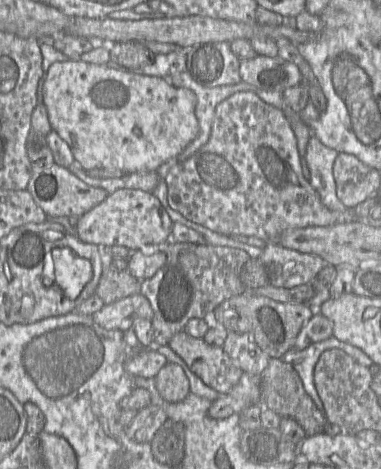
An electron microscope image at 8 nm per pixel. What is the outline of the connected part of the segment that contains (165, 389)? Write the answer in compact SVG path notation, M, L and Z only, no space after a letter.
M166 363L155 377L160 396L167 402L183 401L190 393L190 384L183 369L175 363Z

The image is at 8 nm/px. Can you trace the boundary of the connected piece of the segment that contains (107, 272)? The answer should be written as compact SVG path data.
M100 247L100 255L103 268L95 294L102 299L104 304L111 304L137 294L139 280L128 270L117 270L111 263L113 257L106 252L104 247Z

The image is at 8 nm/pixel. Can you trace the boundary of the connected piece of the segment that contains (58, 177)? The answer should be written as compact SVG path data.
M56 163L43 168L32 168L27 190L48 217L82 216L108 196L107 191L103 188L87 185L67 168Z

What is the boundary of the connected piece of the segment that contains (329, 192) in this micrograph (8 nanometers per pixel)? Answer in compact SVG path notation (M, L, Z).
M312 135L306 149L306 162L310 170L309 182L318 192L322 203L330 210L345 211L346 206L339 200L333 177L333 165L338 152L325 146Z

